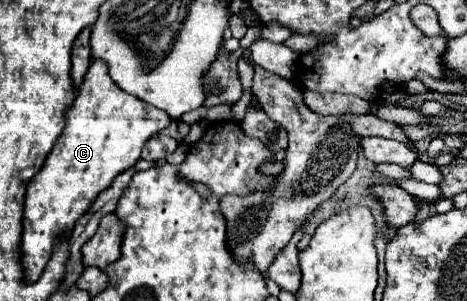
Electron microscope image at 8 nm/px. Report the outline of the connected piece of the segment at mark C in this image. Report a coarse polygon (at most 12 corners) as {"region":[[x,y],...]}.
{"region":[[91,61],[27,185],[27,281],[171,117]]}

